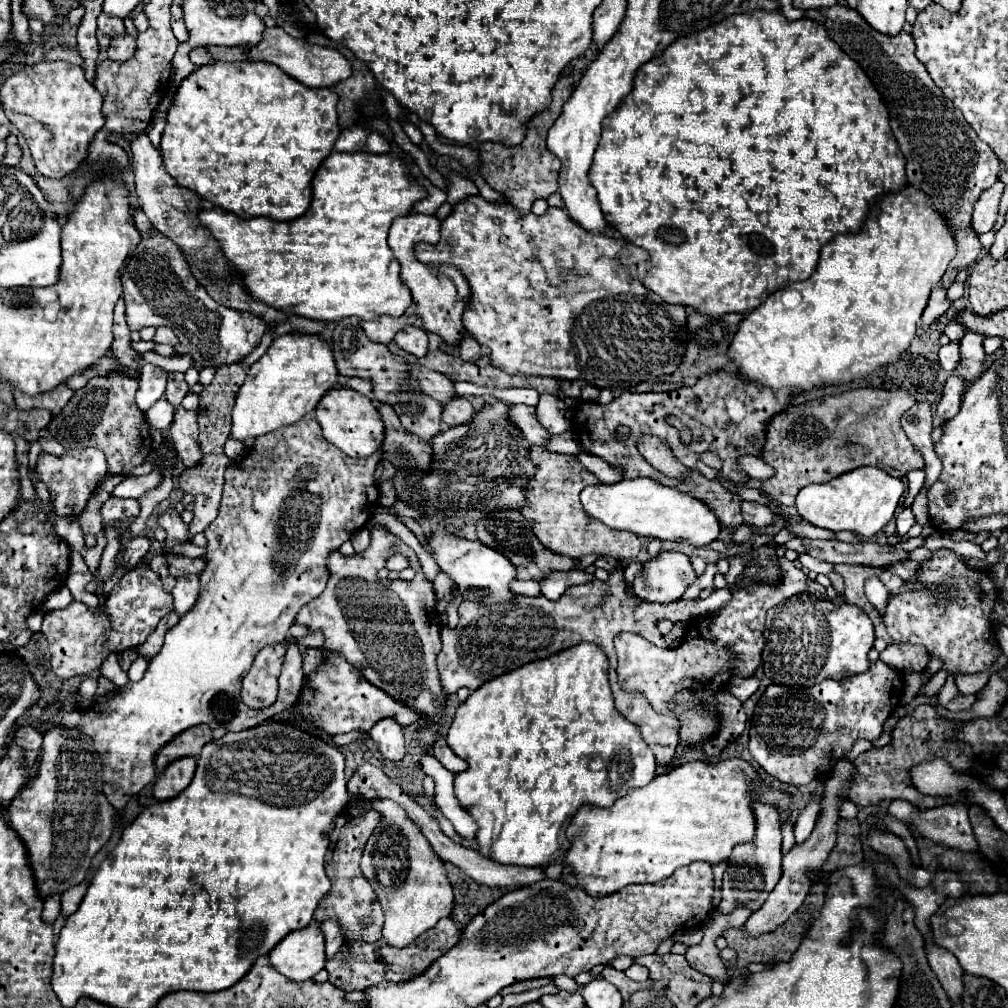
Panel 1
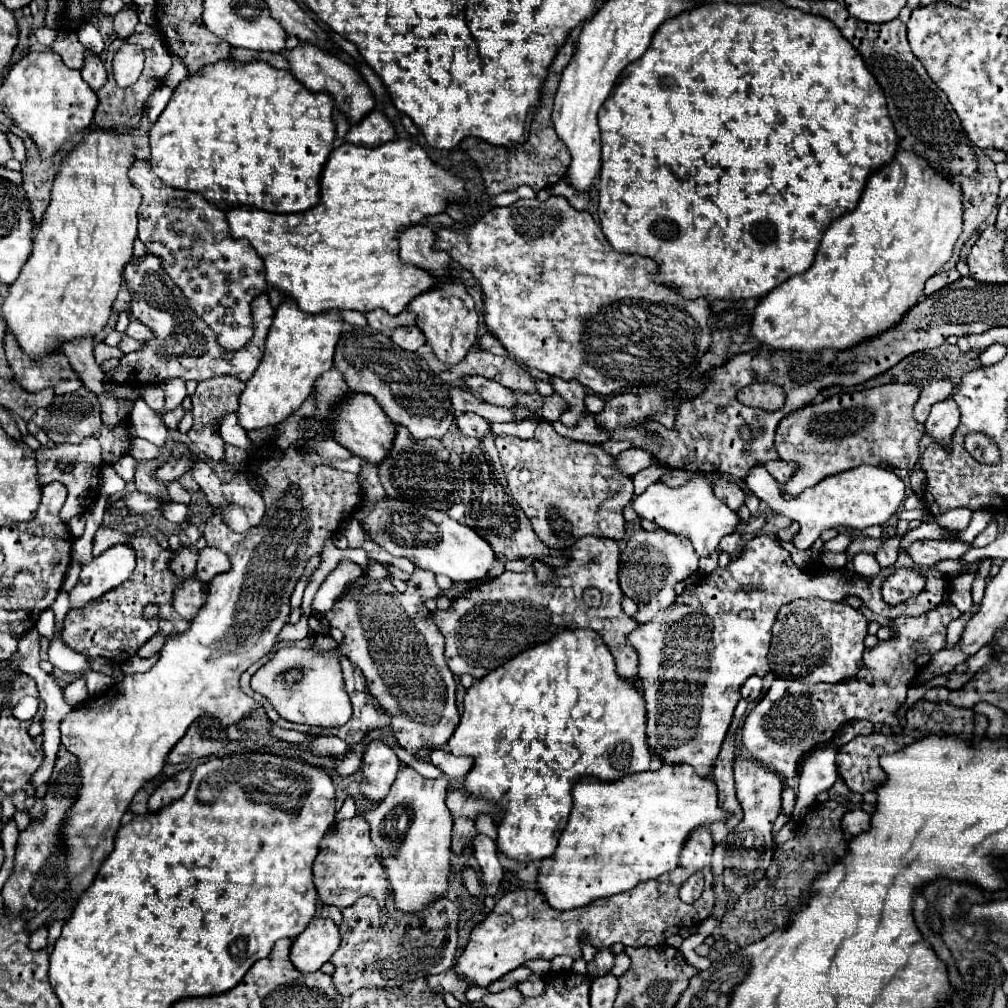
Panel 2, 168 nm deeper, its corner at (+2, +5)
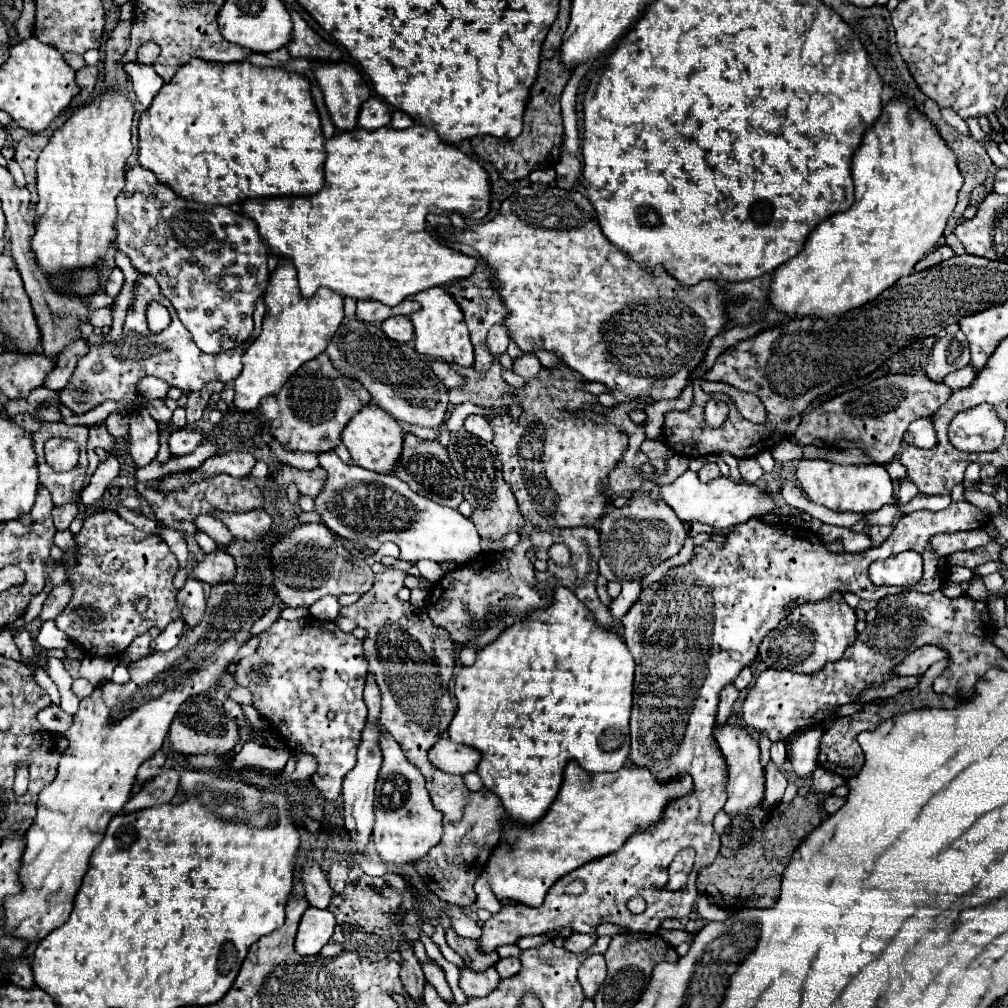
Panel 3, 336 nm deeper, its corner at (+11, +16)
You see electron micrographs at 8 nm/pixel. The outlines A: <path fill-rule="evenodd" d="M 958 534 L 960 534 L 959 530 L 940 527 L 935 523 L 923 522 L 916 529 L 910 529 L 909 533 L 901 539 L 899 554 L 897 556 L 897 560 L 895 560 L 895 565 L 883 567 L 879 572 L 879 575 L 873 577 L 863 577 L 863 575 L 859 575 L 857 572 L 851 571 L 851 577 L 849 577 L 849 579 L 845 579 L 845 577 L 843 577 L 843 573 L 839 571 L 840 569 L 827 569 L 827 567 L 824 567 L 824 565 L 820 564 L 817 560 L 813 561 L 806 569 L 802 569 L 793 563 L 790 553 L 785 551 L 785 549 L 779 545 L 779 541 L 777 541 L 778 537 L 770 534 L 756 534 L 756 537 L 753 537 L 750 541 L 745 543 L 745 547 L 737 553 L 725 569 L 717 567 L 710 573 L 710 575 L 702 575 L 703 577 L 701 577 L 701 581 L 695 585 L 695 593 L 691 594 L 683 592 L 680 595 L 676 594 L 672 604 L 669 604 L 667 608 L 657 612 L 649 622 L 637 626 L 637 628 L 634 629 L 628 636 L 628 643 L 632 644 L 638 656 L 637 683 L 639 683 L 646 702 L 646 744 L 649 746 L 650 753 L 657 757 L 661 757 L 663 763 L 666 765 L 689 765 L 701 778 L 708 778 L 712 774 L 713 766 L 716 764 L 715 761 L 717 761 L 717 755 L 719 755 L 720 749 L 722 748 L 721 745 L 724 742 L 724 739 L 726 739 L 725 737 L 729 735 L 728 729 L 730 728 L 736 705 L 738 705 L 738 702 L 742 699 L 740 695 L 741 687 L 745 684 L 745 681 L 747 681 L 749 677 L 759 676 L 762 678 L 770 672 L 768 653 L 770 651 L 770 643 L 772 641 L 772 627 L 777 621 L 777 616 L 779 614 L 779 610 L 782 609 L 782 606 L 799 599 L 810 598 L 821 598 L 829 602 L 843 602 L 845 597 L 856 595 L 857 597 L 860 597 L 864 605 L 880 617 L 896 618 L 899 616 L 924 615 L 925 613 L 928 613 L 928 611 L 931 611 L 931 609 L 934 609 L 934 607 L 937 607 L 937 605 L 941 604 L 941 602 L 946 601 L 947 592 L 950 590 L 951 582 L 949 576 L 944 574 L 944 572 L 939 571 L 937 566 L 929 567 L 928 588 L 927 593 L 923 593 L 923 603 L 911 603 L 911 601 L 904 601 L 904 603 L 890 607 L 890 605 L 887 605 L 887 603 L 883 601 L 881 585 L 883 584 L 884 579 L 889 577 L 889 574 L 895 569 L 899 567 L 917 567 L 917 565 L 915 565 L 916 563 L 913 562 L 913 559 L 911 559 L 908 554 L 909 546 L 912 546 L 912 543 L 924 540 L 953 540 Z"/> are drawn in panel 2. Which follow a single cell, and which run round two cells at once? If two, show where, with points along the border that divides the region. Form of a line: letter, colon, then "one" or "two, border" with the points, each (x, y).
A: one

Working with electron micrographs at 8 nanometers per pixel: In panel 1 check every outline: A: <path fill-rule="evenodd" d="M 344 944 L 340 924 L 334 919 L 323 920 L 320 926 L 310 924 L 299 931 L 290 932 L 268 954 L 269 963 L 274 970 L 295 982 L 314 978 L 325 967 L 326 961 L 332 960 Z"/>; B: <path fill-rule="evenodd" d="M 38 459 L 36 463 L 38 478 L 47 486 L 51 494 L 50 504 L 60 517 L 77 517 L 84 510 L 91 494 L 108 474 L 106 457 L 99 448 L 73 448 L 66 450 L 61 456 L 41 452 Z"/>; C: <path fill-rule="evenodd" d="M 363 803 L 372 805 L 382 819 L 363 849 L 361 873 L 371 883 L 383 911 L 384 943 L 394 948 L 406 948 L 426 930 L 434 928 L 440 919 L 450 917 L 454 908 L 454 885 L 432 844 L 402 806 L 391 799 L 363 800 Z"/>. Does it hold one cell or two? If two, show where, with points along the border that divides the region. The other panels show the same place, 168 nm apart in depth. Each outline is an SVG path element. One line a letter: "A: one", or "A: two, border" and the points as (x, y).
A: two, border (319, 926), (323, 937), (326, 960)
B: one
C: one

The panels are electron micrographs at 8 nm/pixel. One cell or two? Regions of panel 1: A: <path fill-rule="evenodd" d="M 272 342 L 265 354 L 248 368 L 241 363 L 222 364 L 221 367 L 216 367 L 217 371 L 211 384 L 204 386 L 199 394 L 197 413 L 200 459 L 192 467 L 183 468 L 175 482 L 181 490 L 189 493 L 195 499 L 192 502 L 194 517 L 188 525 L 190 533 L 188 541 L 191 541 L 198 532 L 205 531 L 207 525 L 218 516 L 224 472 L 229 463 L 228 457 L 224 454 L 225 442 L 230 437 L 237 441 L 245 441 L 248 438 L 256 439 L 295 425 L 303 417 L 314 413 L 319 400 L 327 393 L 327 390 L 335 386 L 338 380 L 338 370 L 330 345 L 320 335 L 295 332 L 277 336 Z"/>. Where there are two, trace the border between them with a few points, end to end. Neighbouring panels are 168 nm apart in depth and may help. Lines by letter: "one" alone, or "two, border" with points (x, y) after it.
A: two, border (247, 368), (246, 375), (236, 393), (231, 410), (230, 436)

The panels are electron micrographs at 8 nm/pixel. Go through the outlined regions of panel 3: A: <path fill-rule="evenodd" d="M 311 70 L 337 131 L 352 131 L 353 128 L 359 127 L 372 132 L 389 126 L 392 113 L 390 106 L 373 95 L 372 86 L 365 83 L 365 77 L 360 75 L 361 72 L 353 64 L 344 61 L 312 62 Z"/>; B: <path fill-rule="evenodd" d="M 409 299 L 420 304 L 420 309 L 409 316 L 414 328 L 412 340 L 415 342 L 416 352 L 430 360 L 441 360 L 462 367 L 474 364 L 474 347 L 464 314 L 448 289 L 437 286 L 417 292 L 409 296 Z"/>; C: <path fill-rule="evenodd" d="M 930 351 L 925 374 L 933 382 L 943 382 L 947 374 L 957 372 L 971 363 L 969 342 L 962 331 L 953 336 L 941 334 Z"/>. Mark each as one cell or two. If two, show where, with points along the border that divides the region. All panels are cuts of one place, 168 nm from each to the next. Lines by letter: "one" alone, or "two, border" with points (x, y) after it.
A: two, border (373, 95), (368, 97), (359, 107), (356, 121), (357, 126)
B: one
C: one

